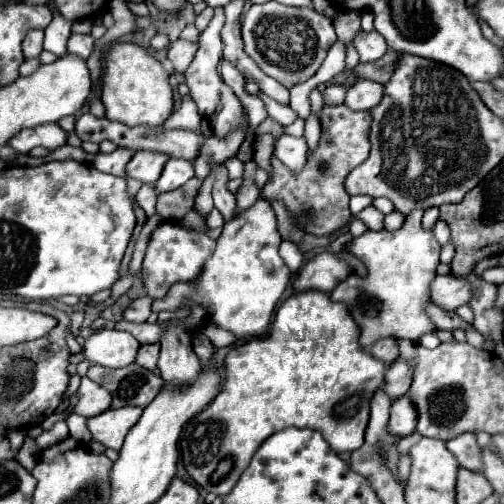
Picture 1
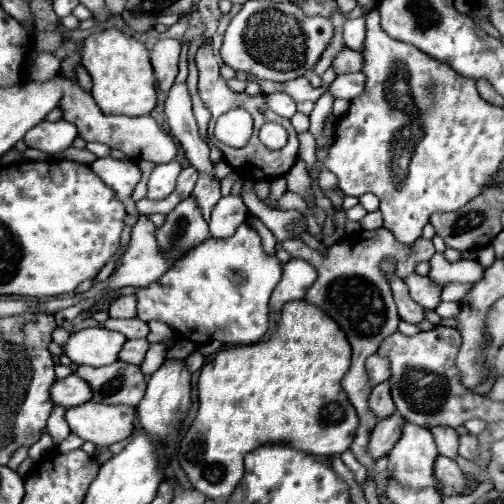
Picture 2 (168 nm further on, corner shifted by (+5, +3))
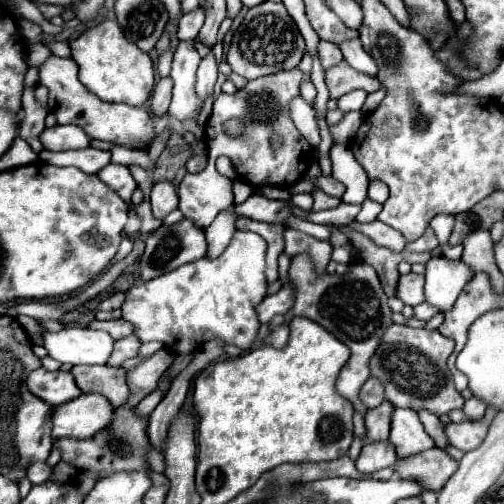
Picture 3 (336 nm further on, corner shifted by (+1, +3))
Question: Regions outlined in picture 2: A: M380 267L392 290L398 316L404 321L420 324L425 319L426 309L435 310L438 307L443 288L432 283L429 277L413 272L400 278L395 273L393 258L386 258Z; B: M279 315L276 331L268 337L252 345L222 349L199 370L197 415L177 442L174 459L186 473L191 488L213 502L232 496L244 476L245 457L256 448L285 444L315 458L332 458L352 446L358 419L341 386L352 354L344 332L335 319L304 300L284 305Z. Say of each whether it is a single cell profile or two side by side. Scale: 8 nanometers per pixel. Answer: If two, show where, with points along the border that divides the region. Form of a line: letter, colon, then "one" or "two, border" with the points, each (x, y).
A: two, border (403, 278), (402, 281), (407, 286), (409, 296), (425, 309)
B: one

